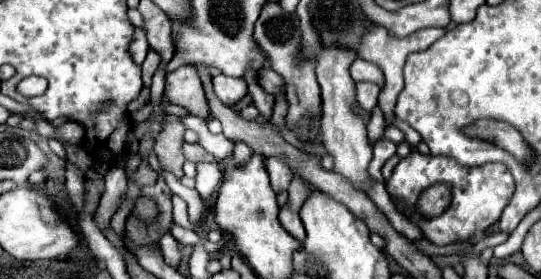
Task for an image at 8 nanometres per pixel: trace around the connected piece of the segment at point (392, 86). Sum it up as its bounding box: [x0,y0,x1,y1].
[358,26,446,128]

